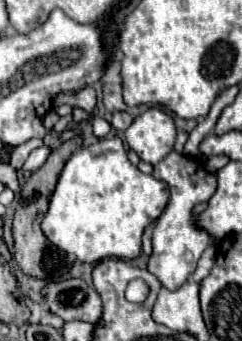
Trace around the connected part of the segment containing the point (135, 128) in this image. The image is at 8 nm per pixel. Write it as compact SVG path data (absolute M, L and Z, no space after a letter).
M149 108L125 130L125 140L143 162L157 164L175 146L175 124L161 108Z

